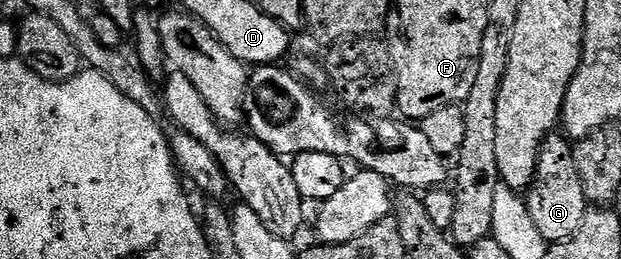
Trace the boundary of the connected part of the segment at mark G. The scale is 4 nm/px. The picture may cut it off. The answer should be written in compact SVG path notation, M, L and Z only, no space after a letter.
M553 132L546 136L538 152L536 175L526 191L528 211L538 232L548 243L565 242L582 228L582 220L588 215L590 204L578 180L578 168L574 168L573 143L563 133Z

